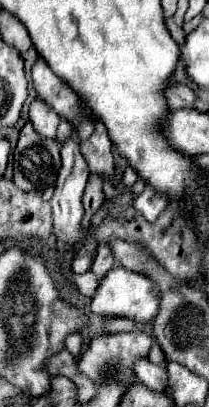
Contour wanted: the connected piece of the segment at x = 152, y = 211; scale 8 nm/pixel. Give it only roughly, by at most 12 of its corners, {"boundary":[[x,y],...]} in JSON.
{"boundary":[[152,186],[136,198],[134,208],[156,220],[168,206],[168,196]]}

